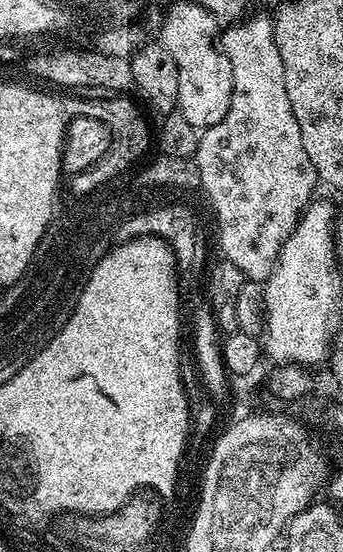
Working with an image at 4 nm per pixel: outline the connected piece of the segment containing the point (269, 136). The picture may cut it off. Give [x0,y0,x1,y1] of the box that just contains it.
[192,16,320,283]

